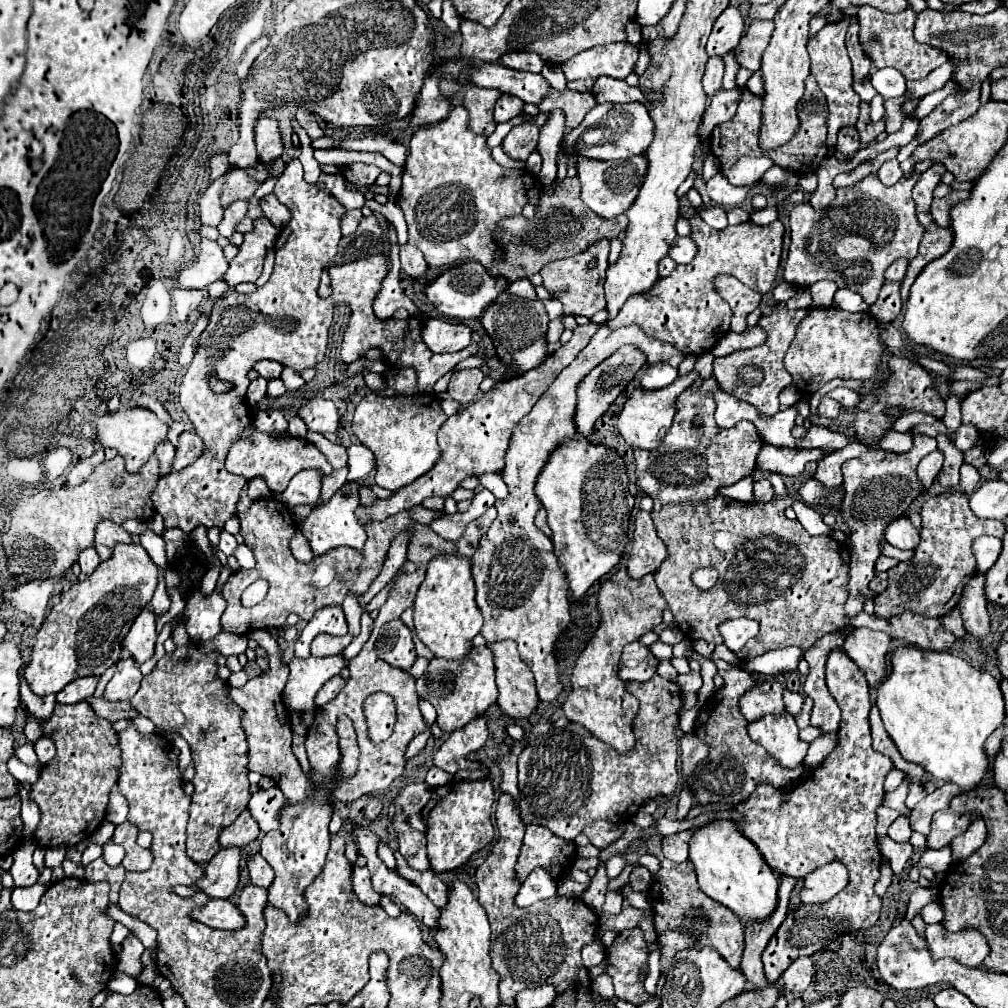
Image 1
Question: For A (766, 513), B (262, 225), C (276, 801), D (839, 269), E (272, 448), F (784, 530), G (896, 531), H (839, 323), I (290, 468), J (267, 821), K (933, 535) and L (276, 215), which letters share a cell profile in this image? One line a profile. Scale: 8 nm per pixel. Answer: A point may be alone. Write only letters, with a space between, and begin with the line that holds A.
A F
B
C J
D
E I
G
H
K
L

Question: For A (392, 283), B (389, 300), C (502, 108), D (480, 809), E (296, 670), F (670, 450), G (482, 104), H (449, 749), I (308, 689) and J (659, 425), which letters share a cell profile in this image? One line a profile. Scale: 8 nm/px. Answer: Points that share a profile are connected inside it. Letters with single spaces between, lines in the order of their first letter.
A B
C
D
E I
F
G
H
J

